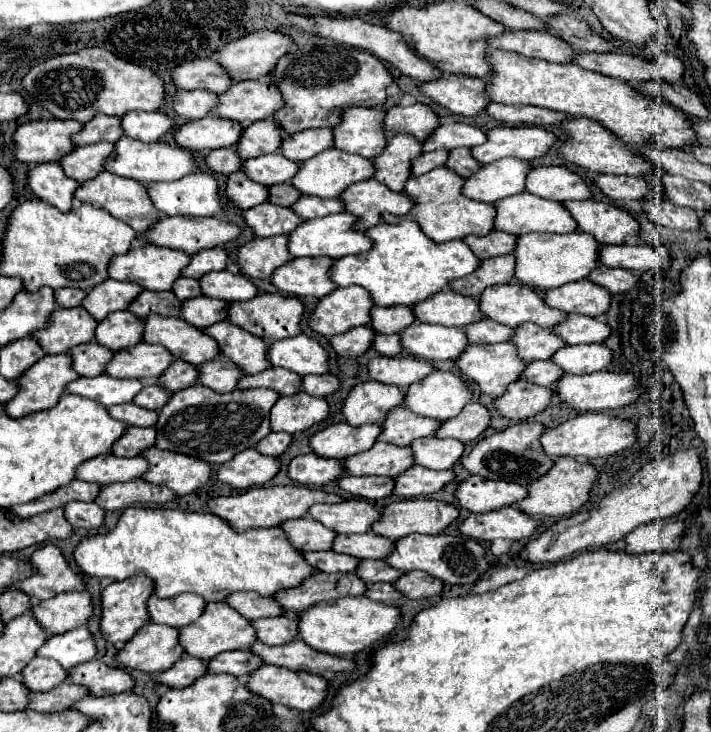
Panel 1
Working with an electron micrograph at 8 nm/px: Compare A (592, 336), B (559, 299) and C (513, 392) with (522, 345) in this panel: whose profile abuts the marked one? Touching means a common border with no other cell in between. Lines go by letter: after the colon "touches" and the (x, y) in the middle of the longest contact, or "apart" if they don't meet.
A: touches (557, 336)
B: apart
C: apart

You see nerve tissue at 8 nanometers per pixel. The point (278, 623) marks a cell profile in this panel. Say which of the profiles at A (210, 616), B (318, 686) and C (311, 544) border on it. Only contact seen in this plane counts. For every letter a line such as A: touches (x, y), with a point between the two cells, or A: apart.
A: touches (253, 630)
B: apart
C: apart

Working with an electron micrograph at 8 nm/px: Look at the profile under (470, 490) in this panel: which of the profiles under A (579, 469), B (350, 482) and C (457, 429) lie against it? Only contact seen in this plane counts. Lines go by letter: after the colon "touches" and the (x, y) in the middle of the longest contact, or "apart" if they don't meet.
A: touches (523, 497)
B: apart
C: apart

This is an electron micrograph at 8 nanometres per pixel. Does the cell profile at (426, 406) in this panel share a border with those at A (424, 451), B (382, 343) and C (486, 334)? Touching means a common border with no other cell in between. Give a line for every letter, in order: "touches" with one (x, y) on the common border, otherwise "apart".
A: apart
B: apart
C: apart

